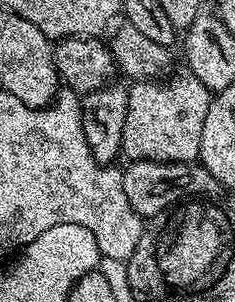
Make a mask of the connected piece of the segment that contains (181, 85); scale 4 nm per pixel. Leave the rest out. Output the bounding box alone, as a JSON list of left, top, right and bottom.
[121,73,211,163]

